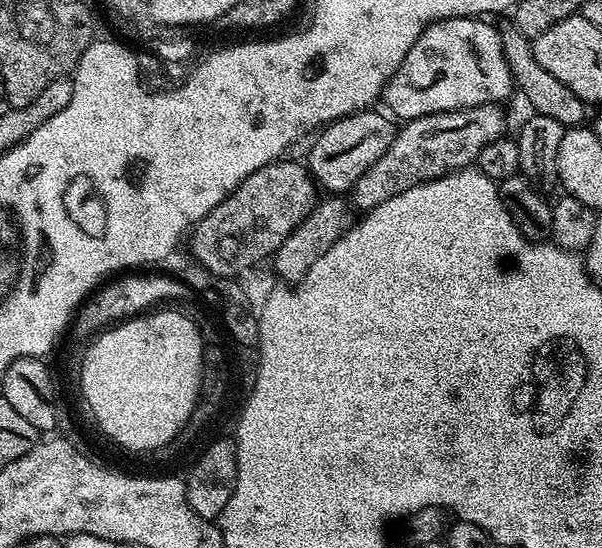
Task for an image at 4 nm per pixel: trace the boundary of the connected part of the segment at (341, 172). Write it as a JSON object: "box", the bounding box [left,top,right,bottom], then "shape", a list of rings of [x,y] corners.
{"box":[304,109,396,193],"shape":[[[378,109],[355,111],[345,119],[336,119],[325,124],[317,132],[318,140],[310,147],[310,152],[304,158],[306,167],[315,184],[326,193],[348,193],[354,188],[357,179],[369,169],[373,163],[380,161],[392,145],[396,127],[389,123],[391,120],[378,112]]]}

